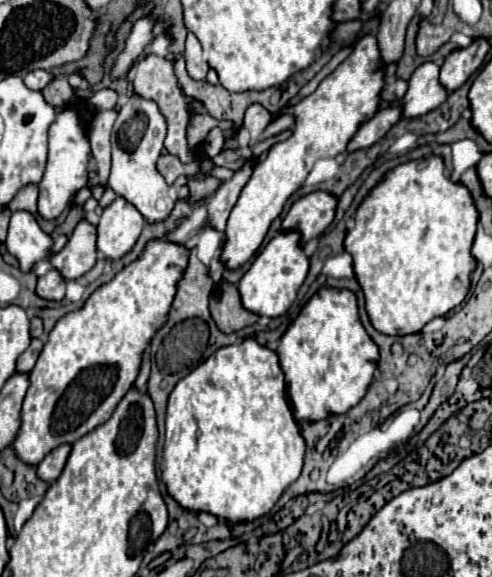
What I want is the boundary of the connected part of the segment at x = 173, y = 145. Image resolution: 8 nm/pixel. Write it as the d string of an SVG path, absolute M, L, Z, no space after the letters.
M149 55L149 59L145 59L145 63L137 63L137 67L133 67L133 91L139 97L151 99L151 101L155 101L159 105L159 109L161 109L165 121L167 121L167 137L165 137L165 143L163 143L165 149L171 155L179 157L183 165L197 161L201 165L201 173L209 175L211 169L213 169L213 161L207 157L203 147L189 149L189 145L187 145L187 123L189 123L189 117L195 113L195 103L193 103L193 99L183 95L177 81L165 81L163 83L163 57Z

